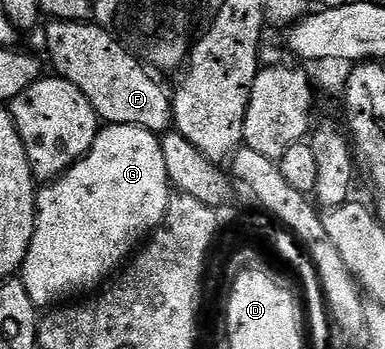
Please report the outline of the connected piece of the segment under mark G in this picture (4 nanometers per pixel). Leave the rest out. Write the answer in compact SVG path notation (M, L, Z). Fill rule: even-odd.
M110 124L101 127L94 138L94 146L90 146L88 153L86 153L73 168L66 169L62 175L56 177L56 179L51 182L45 183L43 187L37 191L36 229L34 230L34 238L30 242L30 250L24 259L24 266L18 273L18 278L26 286L26 294L30 294L30 302L34 302L37 309L48 310L53 306L63 305L65 302L79 297L76 296L79 292L89 291L88 293L91 293L93 291L91 288L94 287L95 284L101 283L100 285L103 285L105 281L133 255L137 245L145 238L151 237L152 233L156 231L157 226L162 222L162 218L166 214L166 206L168 205L170 195L170 185L168 175L166 174L166 158L162 158L162 146L160 142L161 137L157 135L157 133L146 130L145 128L139 128L138 126Z

